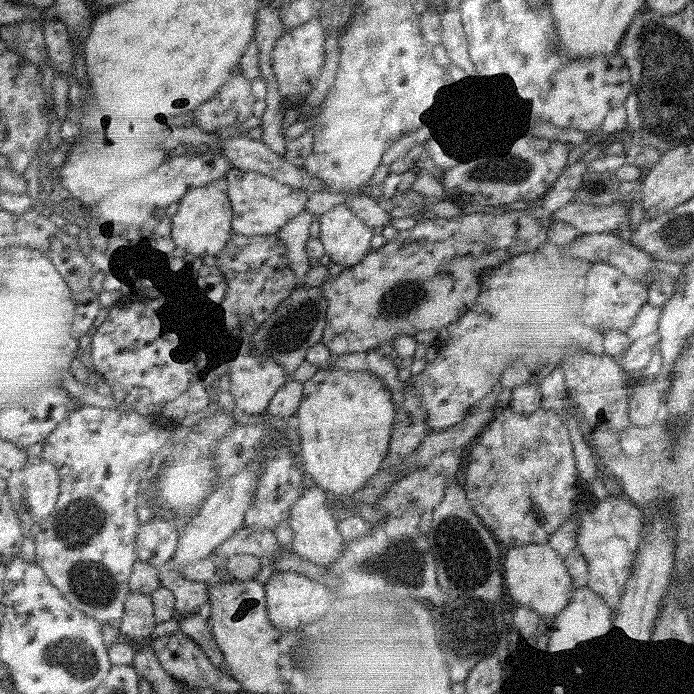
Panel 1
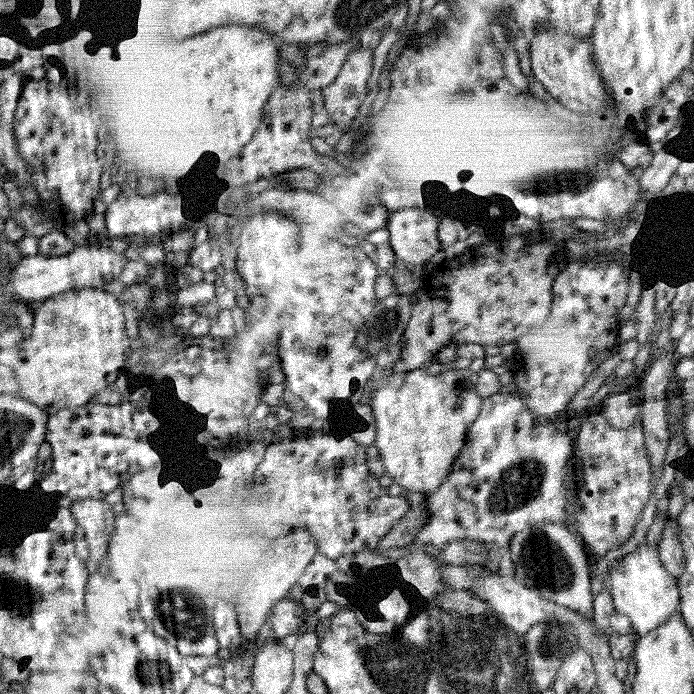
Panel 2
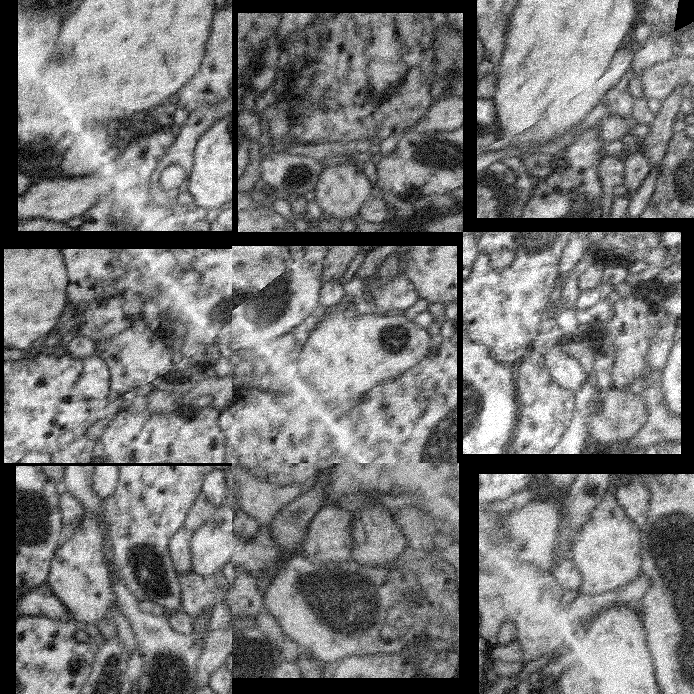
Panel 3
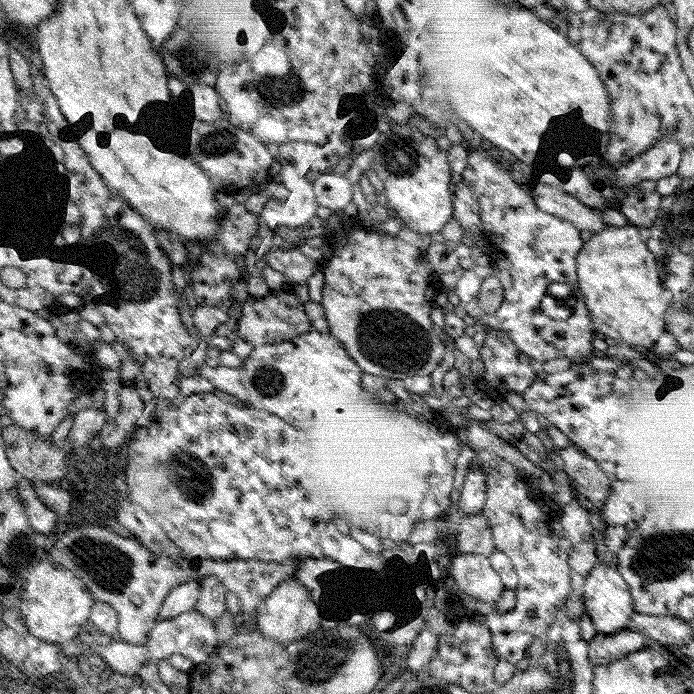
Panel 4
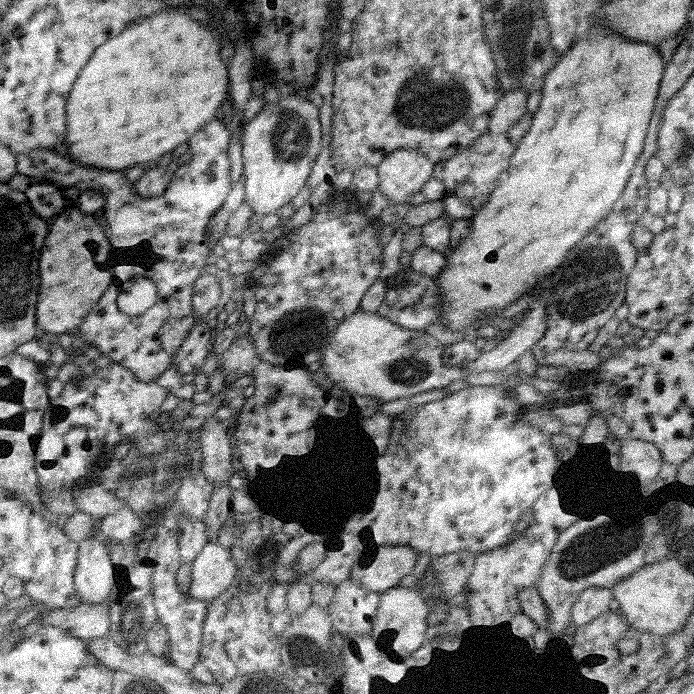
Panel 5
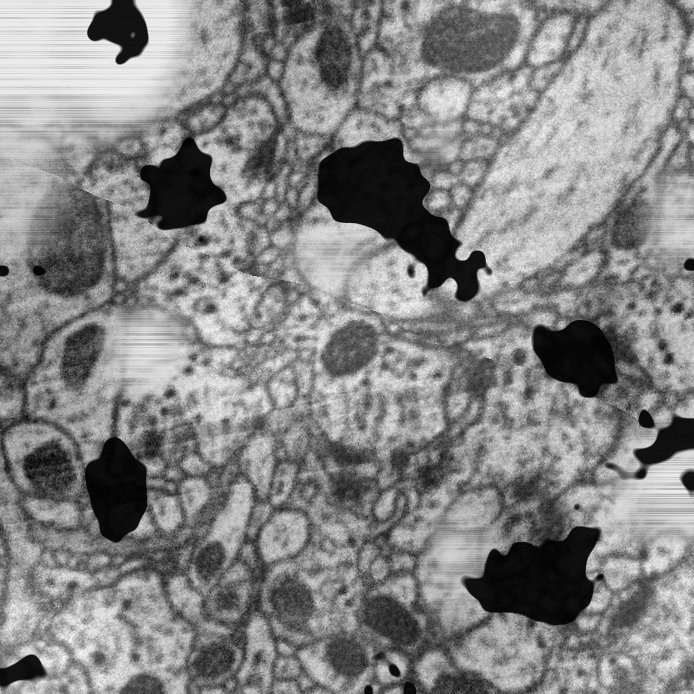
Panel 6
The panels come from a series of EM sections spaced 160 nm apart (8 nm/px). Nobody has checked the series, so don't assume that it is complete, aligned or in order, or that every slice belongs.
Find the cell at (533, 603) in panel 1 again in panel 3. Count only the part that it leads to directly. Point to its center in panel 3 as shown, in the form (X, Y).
(607, 550)

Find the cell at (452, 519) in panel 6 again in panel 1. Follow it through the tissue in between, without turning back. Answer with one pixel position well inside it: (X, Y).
(294, 600)

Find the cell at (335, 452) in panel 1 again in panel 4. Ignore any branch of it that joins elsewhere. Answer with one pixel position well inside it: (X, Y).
(310, 381)

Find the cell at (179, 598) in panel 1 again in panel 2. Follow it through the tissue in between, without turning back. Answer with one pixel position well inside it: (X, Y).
(287, 618)

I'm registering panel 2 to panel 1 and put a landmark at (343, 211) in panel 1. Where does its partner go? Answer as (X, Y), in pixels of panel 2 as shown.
(414, 225)

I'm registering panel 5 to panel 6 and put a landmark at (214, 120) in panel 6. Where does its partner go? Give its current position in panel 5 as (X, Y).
(174, 177)

